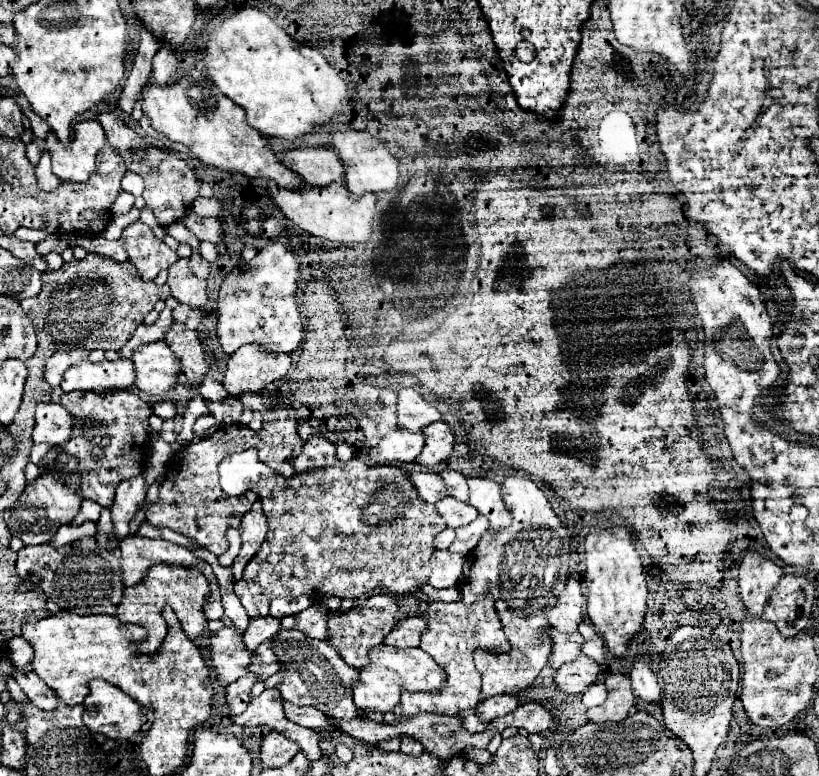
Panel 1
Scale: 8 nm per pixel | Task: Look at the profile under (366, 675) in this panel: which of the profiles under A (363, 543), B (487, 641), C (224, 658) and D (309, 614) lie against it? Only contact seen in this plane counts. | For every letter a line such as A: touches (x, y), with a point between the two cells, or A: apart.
A: apart
B: touches (426, 690)
C: apart
D: apart

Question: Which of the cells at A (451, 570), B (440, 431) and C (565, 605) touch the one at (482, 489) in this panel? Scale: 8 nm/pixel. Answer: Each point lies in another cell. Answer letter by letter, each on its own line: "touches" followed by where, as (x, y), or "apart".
A: apart
B: apart
C: apart

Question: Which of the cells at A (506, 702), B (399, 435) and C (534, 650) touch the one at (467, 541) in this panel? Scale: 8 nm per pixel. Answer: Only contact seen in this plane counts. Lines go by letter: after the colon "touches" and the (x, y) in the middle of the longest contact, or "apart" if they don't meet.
A: apart
B: apart
C: touches (477, 543)

